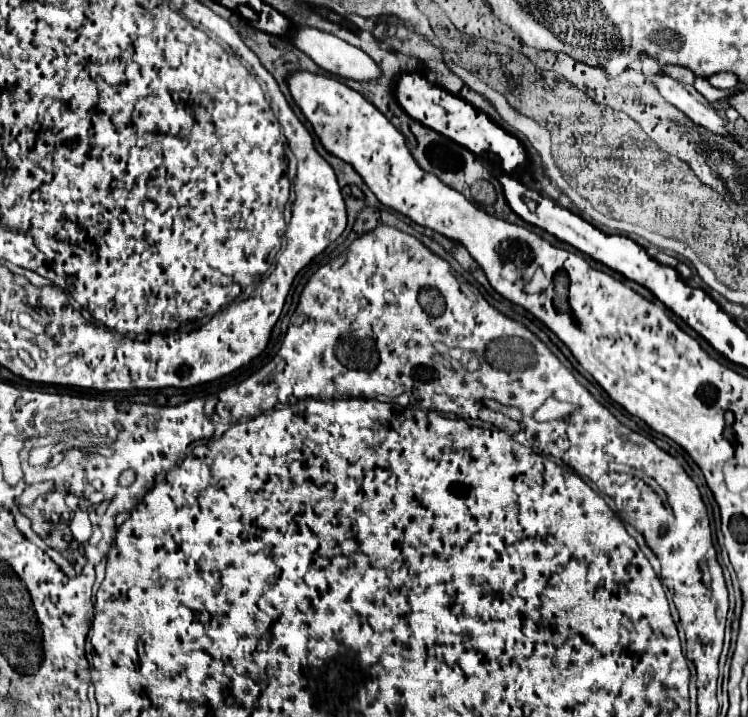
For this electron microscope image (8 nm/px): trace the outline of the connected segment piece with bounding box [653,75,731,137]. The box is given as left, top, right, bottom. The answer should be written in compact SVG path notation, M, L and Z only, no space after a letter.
M657 75L653 77L655 87L663 95L665 101L669 101L673 107L683 111L695 125L719 135L719 137L731 137L725 121L717 115L713 105L695 91L693 85L681 85L679 81L671 79L669 75Z

